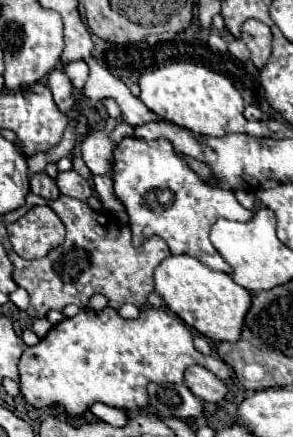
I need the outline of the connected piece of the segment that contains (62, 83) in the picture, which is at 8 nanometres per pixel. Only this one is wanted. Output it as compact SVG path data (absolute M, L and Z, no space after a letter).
M53 69L49 73L47 87L51 89L53 101L59 107L59 111L67 113L73 107L73 103L75 103L75 99L73 99L73 85L71 85L69 77L61 69Z

